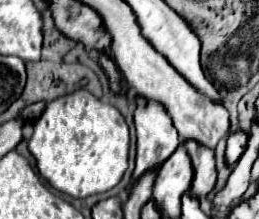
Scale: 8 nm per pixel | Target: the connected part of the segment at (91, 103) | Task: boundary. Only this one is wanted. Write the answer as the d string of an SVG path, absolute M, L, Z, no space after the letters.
M79 89L47 103L43 115L33 123L29 151L43 179L61 193L85 199L113 189L123 179L129 167L129 125L113 105Z

